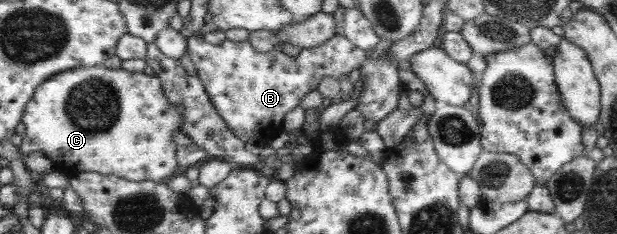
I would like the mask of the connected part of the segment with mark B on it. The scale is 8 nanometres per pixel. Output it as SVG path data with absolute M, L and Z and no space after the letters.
M200 34L188 39L188 54L197 66L199 77L203 80L206 90L213 98L219 113L225 118L229 127L245 141L255 141L267 144L285 132L285 117L293 109L301 106L301 101L311 92L318 92L321 81L325 77L332 77L339 82L353 69L360 67L367 60L365 50L355 45L342 34L337 34L325 43L313 48L303 48L297 56L291 56L283 50L273 52L261 52L257 50L251 41L232 41L226 39L223 44L214 45L205 41Z

